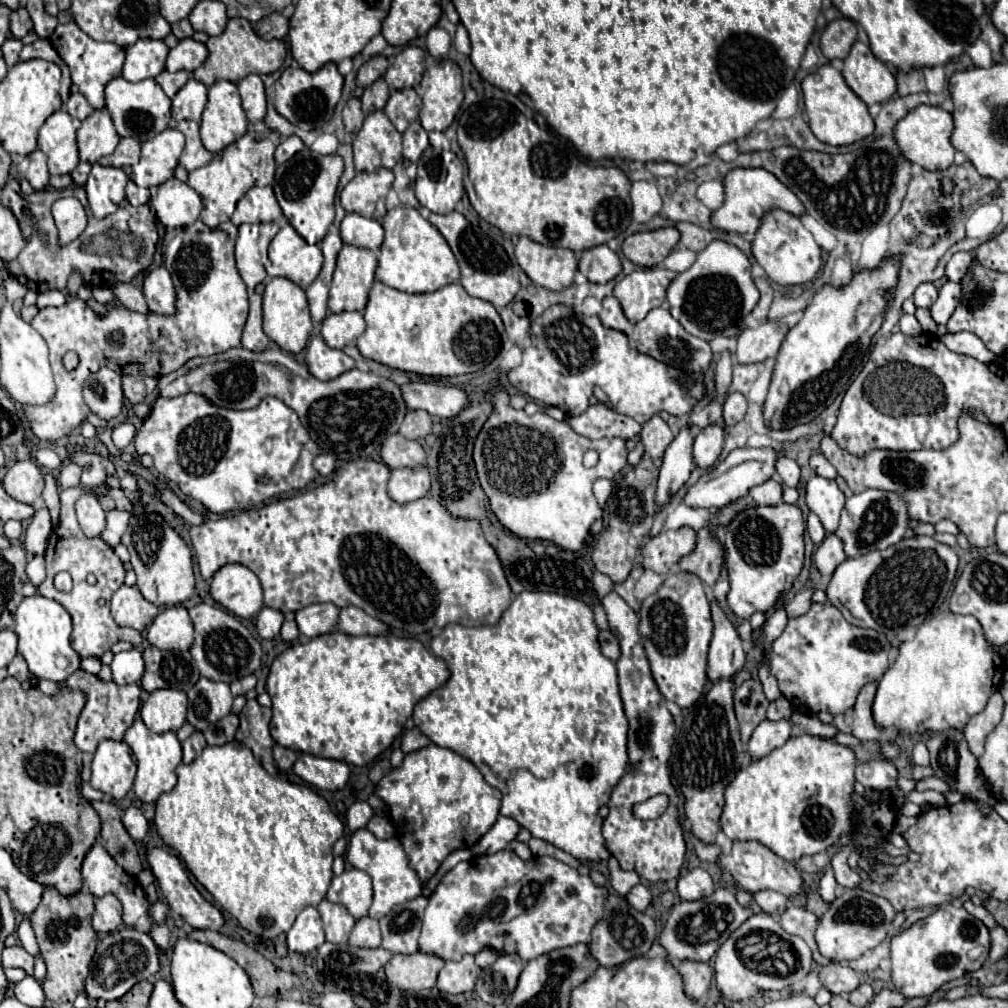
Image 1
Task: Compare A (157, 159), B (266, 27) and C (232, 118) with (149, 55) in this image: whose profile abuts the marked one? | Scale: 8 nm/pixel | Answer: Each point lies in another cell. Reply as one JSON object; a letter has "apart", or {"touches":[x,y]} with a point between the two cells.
{"A":"apart","B":"apart","C":"apart"}

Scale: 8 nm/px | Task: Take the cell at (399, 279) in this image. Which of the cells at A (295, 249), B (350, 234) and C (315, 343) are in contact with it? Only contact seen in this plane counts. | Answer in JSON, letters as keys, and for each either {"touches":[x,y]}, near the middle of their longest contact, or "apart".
{"A":"apart","B":{"touches":[383,235]},"C":"apart"}

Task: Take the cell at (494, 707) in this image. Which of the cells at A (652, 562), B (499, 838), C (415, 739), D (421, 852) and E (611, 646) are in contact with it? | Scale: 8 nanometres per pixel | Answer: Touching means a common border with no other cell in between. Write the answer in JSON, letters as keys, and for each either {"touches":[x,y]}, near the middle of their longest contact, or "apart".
{"A":"apart","B":{"touches":[512,819]},"C":{"touches":[423,733]},"D":{"touches":[478,771]},"E":{"touches":[601,651]}}

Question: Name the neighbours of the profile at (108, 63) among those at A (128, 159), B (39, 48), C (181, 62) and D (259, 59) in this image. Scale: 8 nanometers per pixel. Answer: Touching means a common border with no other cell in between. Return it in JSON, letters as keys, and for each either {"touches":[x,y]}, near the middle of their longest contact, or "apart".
{"A":"apart","B":{"touches":[56,50]},"C":"apart","D":"apart"}

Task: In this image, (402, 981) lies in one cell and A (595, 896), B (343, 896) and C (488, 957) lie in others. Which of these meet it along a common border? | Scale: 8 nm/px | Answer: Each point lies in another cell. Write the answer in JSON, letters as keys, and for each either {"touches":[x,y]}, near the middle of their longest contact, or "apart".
{"A":{"touches":[432,953]},"B":"apart","C":"apart"}

